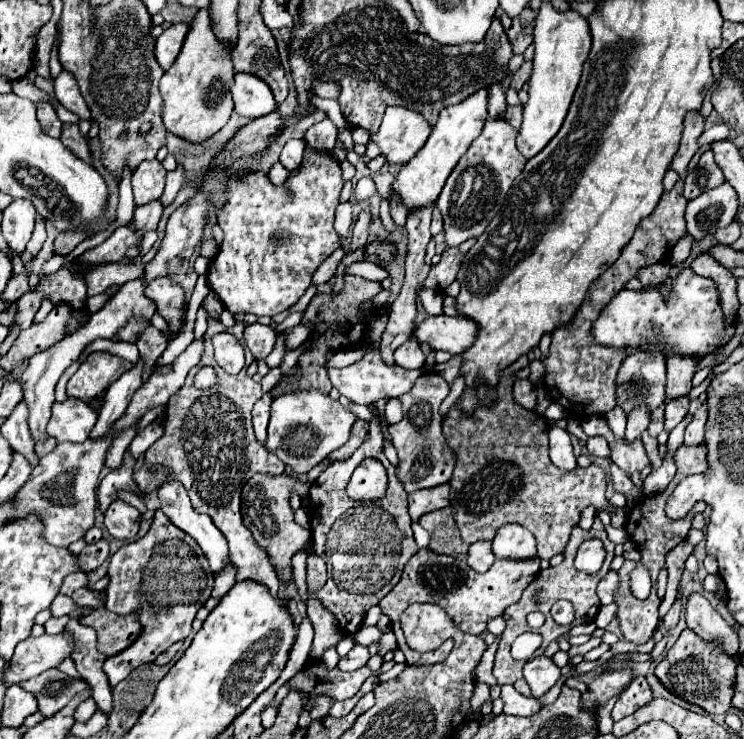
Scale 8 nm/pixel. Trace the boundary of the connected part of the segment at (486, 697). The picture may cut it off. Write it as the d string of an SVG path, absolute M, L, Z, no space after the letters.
M476 683L473 692L472 699L470 701L470 710L472 712L469 720L480 722L482 720L483 714L481 708L485 702L493 702L490 696L489 686L485 683Z

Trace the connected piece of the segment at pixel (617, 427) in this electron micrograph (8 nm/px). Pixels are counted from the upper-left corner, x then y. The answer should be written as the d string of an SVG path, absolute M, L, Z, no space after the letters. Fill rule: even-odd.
M616 406L610 410L606 415L607 423L614 433L615 437L622 438L625 434L627 416L620 406Z

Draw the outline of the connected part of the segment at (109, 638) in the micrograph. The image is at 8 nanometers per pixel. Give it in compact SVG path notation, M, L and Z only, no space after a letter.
M105 606L86 617L80 617L80 623L96 629L98 651L102 651L106 657L118 655L124 649L128 649L142 631L136 613L117 615L106 611Z

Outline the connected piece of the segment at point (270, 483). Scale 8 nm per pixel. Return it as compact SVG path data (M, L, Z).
M254 475L242 489L242 521L252 531L252 537L258 543L258 547L262 547L268 553L278 579L284 583L292 579L292 557L298 551L304 551L310 541L310 529L304 529L294 521L294 511L288 503L290 491L300 491L300 487L308 491L306 483L302 485L290 479L288 475L278 475L274 479L270 479L268 475Z

